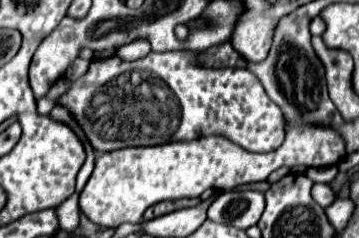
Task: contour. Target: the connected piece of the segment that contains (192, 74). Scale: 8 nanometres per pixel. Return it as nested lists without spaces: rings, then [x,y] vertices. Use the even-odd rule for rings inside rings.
[[[167,51],[149,53],[143,59],[125,63],[119,57],[93,59],[87,73],[71,83],[69,91],[59,99],[75,115],[87,139],[97,153],[109,153],[123,147],[149,147],[175,141],[193,141],[207,135],[221,135],[253,153],[277,149],[285,139],[285,119],[275,103],[263,91],[263,85],[249,69],[239,67],[205,67],[199,63],[199,51]]]

